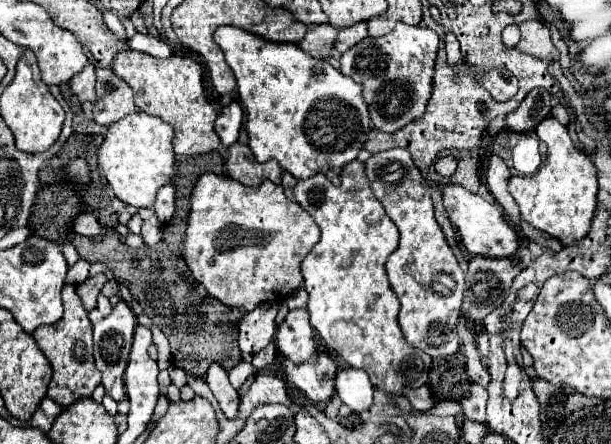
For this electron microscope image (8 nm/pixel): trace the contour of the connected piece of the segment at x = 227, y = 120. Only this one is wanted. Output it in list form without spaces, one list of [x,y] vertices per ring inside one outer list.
[[[233,101],[231,105],[227,105],[221,115],[217,117],[215,121],[215,131],[221,139],[221,145],[227,149],[231,147],[237,137],[239,137],[239,129],[241,129],[241,123],[243,123],[243,109],[237,101]]]

